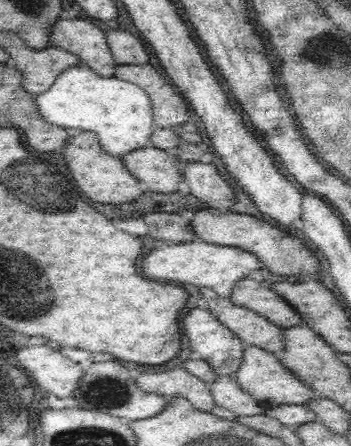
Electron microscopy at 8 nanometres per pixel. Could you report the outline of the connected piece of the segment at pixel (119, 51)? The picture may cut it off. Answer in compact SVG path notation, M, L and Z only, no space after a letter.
M107 30L109 47L120 65L141 65L149 64L151 54L147 50L145 42L136 38L129 31Z

